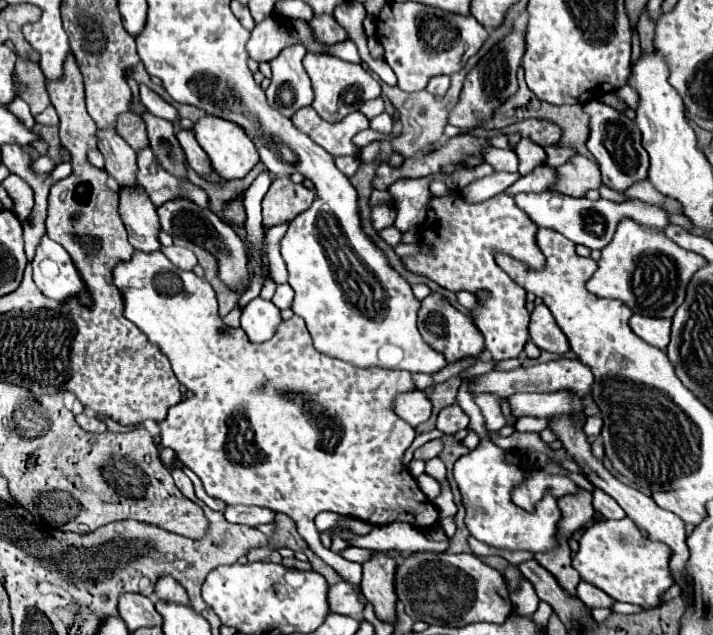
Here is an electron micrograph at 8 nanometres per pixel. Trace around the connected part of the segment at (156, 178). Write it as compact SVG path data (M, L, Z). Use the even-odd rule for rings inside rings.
M150 146L142 148L136 154L136 164L138 164L136 180L144 186L146 194L150 196L150 200L156 208L162 206L164 202L178 200L178 198L192 200L194 204L203 208L209 206L208 196L204 190L188 180L180 180L180 178L168 174L164 168L160 168Z

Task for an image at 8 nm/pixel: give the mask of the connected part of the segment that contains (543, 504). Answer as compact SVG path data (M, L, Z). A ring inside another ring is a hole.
M464 380L458 390L458 406L470 416L468 428L474 430L480 438L476 450L468 452L454 464L454 478L462 492L462 502L466 508L466 526L470 534L480 542L508 550L546 552L558 546L556 534L558 534L560 510L556 498L546 496L544 500L540 500L540 504L536 504L536 510L532 514L512 504L510 500L512 488L514 484L522 482L528 476L528 472L518 464L506 464L504 450L488 440L486 430L482 430L482 412L468 392L468 380Z

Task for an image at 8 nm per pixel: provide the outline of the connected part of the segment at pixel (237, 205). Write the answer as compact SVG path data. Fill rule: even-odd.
M238 198L238 200L234 200L234 202L224 210L224 214L226 214L228 218L232 218L234 222L238 222L238 224L244 224L244 220L246 220L244 206L242 206L242 200L240 200L240 198Z

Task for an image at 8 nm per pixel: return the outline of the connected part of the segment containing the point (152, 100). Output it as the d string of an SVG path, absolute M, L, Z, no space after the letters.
M140 84L140 100L142 100L142 104L144 104L154 116L160 116L160 118L170 120L170 122L174 122L176 116L178 116L178 112L176 112L168 102L164 102L156 92L152 92L152 90L150 90L148 86L144 86L144 84Z

